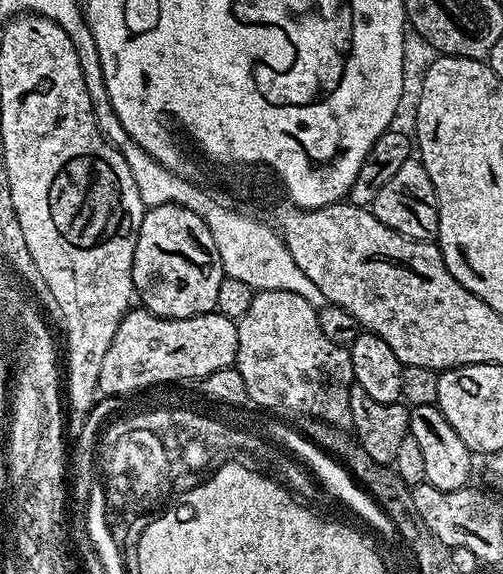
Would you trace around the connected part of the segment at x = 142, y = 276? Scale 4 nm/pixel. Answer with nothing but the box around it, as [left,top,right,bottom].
[133,205,225,319]

